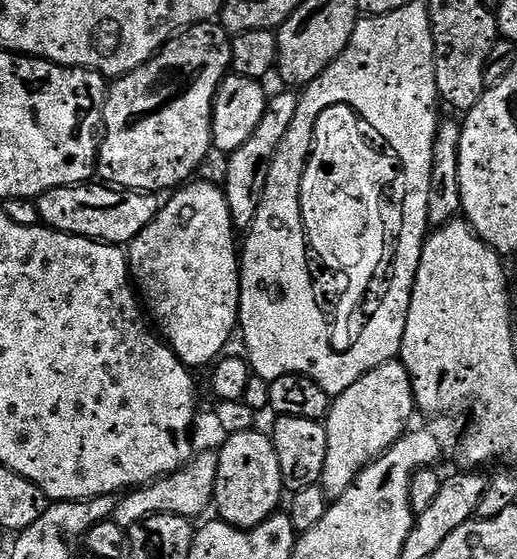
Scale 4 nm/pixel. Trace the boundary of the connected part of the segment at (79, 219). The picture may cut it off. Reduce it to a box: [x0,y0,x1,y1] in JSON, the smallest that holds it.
[37,181,161,245]

